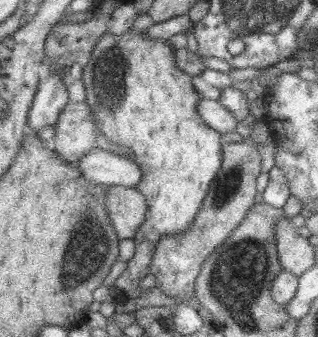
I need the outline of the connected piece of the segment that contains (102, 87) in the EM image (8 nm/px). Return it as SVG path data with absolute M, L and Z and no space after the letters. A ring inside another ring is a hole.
M132 28L120 36L105 32L82 67L81 80L86 94L84 103L94 118L96 130L105 136L109 144L122 146L133 154L131 159L141 170L141 178L138 178L134 187L144 196L147 205L145 220L140 223L132 239L133 257L112 287L118 301L139 297L141 281L149 274L156 243L161 238L181 235L189 229L222 161L223 140L219 132L209 128L199 118L196 104L201 98L193 89L192 78L176 67L173 50L169 42L166 44L166 40L149 39Z

